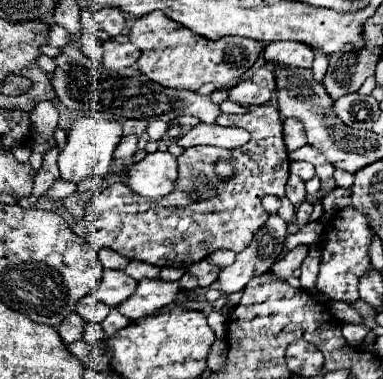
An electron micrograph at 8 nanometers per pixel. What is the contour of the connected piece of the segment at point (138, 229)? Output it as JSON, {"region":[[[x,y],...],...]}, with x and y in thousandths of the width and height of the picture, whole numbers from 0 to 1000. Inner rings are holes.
{"region":[[[674,277],[637,303],[580,298],[574,314],[642,340],[658,367],[632,393],[611,404],[595,398],[580,420],[569,388],[486,393],[465,414],[465,478],[454,478],[454,504],[433,520],[355,520],[324,483],[282,488],[225,541],[219,573],[198,583],[188,609],[225,631],[245,657],[298,657],[329,683],[381,689],[407,704],[491,710],[564,657],[606,657],[611,668],[642,657],[663,615],[705,573],[679,541],[679,525],[700,509],[736,525],[726,567],[762,594],[773,551],[742,509],[757,462],[757,420],[726,288],[715,277]],[[569,425],[590,425],[611,441],[611,462],[595,478],[569,472]]]}

